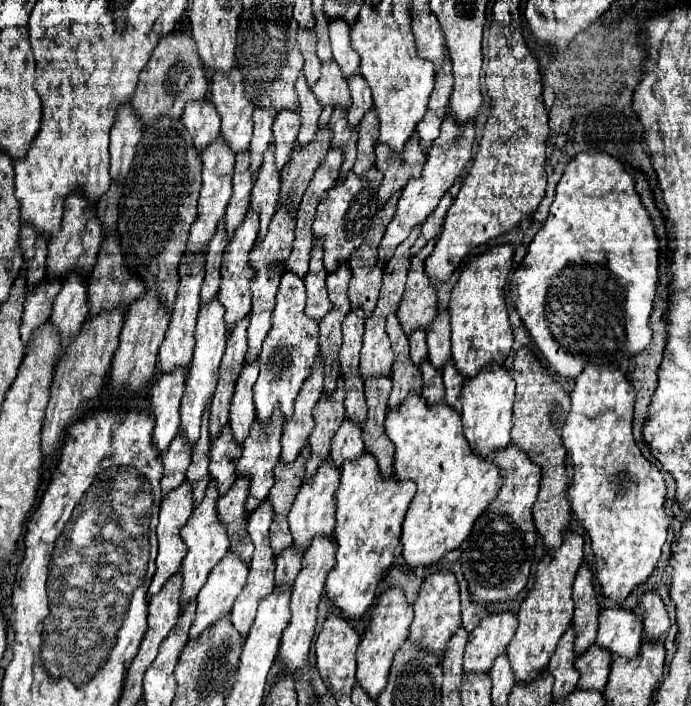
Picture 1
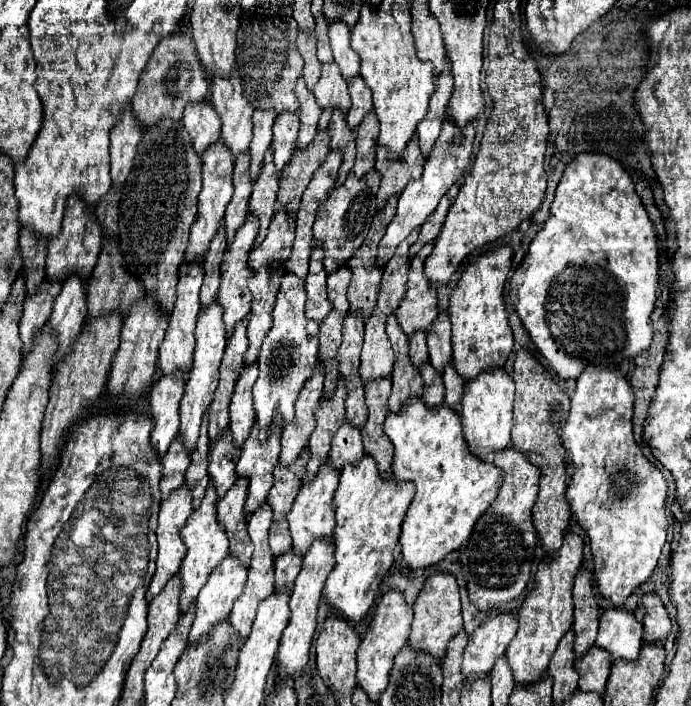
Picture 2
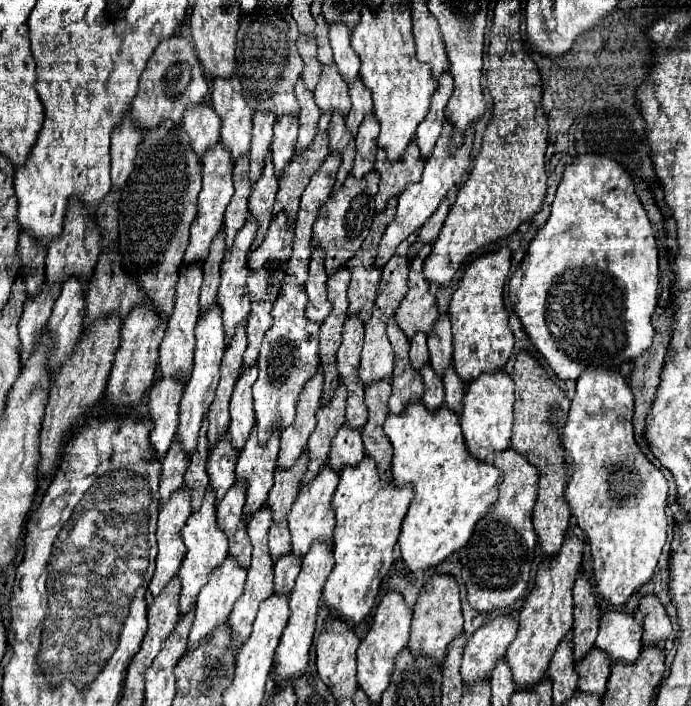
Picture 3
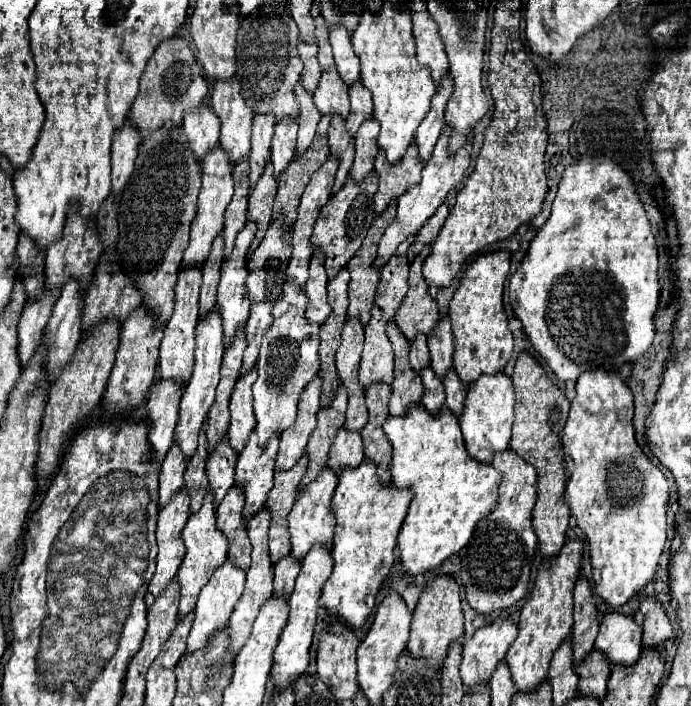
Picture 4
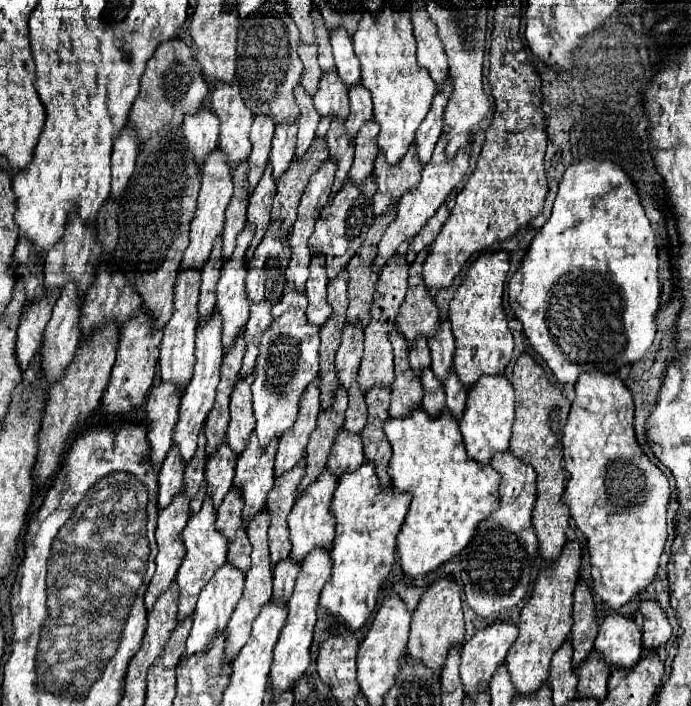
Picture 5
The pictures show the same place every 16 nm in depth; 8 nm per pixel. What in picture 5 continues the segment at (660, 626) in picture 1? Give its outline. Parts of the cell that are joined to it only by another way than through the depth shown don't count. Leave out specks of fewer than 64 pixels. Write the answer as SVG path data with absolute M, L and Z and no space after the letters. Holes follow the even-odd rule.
M642 602L640 606L640 614L644 618L644 626L642 626L642 644L646 650L650 652L662 652L666 642L672 636L672 626L668 622L668 618L664 616L662 608L658 606L658 602Z

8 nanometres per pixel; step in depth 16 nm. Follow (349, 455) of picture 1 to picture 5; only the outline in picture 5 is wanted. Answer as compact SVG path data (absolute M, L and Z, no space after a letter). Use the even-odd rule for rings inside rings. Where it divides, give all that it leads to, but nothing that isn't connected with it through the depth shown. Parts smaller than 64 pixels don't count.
M340 430L340 434L332 446L332 452L328 456L326 470L338 478L344 472L358 470L362 466L362 462L364 462L364 454L362 454L360 436Z

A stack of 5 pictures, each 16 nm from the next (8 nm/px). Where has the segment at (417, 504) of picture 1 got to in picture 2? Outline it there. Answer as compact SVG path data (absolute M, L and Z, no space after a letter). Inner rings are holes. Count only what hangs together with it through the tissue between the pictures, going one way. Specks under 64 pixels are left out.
M420 398L408 400L404 412L388 414L384 432L394 444L392 474L396 484L412 482L416 486L414 500L402 522L402 558L412 572L426 570L468 542L476 520L498 498L502 474L494 464L474 460L464 444L460 416L448 406L426 408Z

